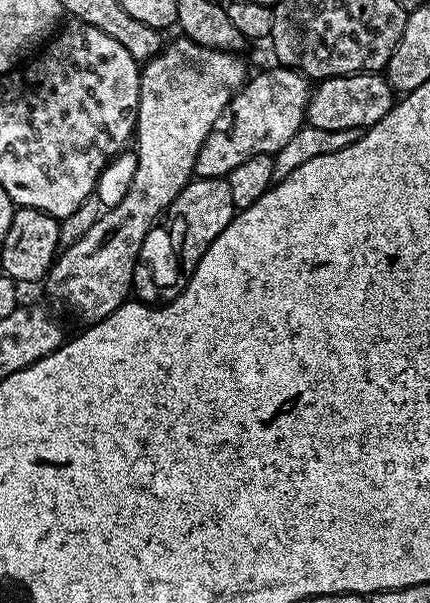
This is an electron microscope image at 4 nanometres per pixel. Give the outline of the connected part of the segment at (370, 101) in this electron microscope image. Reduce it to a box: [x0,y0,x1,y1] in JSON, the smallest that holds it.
[306,72,396,130]

